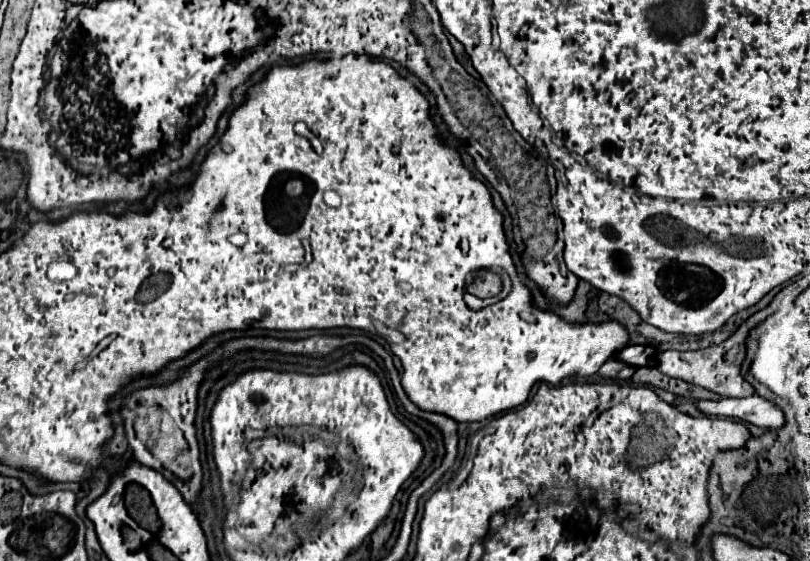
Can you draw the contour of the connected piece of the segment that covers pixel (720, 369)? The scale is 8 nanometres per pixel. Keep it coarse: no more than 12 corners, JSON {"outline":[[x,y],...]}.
{"outline":[[776,295],[723,343],[663,351],[661,373],[721,397],[749,397],[739,375],[747,331],[778,309]]}

